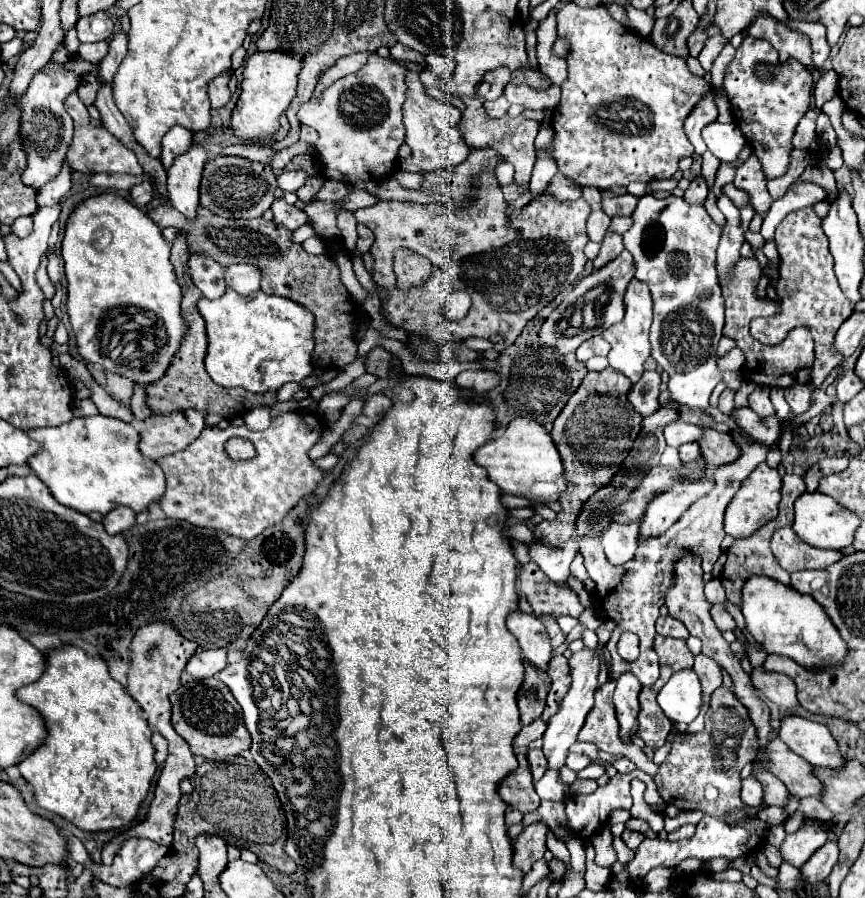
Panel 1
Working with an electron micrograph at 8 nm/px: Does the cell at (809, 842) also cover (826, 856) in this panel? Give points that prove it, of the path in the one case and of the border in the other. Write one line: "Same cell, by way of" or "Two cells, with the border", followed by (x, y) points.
Two cells, with the border (800, 869), (802, 864), (828, 841)

